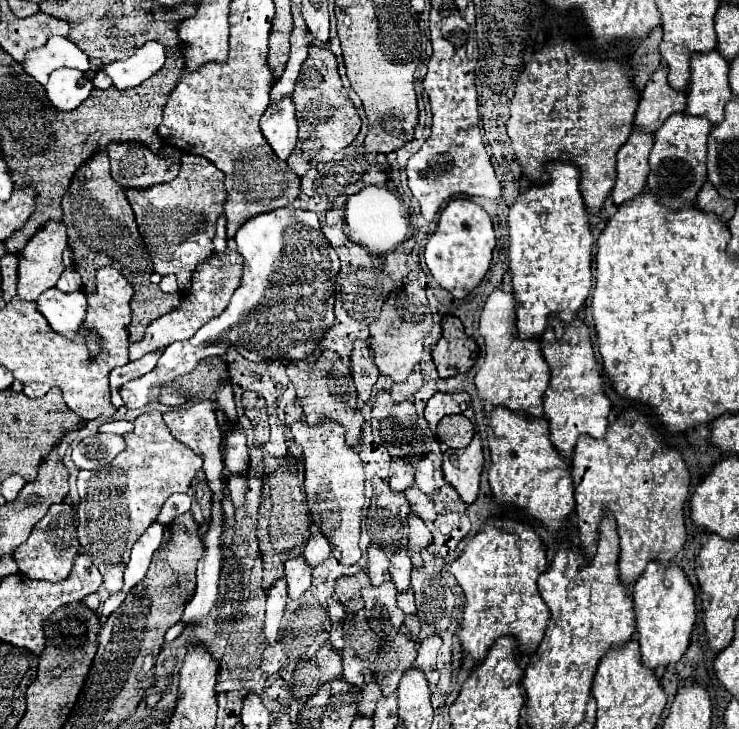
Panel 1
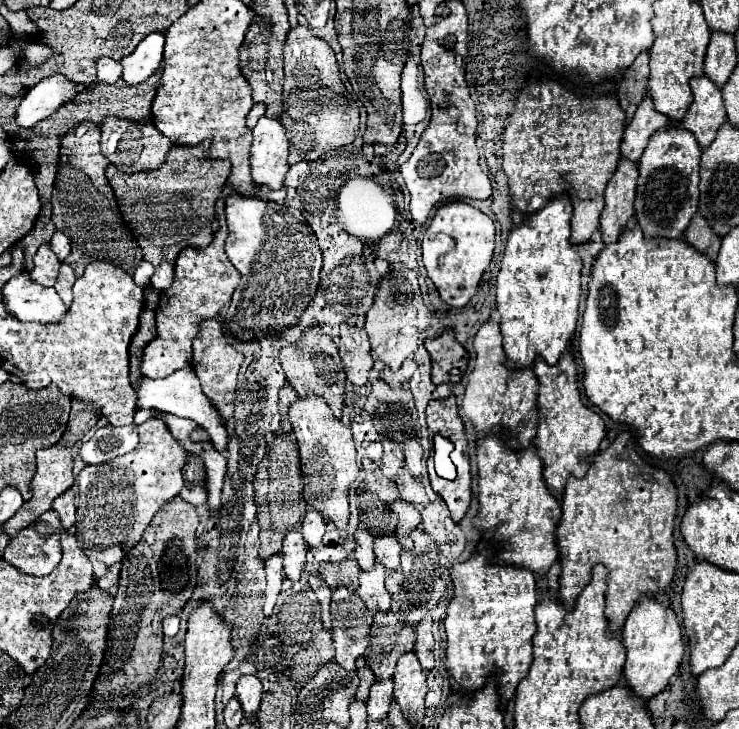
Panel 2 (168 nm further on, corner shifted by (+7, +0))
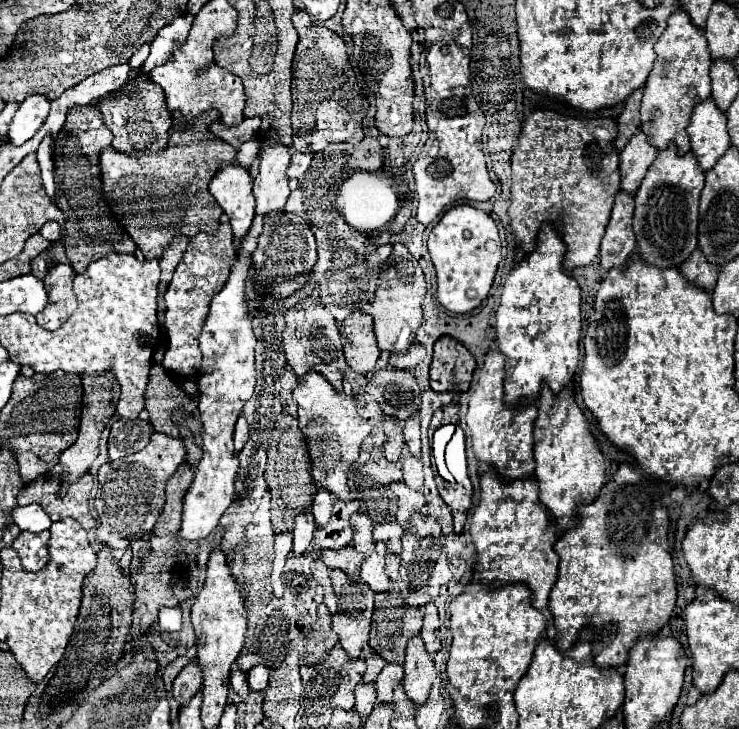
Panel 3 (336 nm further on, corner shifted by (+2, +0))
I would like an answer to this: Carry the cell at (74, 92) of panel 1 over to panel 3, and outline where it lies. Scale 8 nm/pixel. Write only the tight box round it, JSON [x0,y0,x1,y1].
[7,94,51,146]

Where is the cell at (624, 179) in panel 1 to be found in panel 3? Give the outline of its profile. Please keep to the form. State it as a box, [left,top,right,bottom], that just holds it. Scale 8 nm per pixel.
[599,190,635,270]

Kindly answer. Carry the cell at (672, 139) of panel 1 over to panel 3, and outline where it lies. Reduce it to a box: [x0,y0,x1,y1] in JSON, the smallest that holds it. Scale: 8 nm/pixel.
[633,142,705,268]

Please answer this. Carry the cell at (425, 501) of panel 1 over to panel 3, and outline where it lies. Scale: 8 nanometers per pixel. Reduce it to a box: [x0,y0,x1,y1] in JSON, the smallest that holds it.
[401,446,423,490]

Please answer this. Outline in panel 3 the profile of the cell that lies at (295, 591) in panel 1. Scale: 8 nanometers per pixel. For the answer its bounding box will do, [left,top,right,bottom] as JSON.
[293,510,315,556]

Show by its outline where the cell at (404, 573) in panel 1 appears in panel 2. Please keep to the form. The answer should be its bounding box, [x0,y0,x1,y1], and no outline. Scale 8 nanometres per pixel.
[374,536,401,568]

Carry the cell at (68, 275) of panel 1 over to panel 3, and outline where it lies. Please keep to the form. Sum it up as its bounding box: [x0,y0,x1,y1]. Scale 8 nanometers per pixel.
[37,264,77,330]

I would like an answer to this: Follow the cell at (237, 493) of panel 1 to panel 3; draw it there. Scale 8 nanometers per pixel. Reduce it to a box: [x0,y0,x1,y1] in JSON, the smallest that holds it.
[235,416,249,454]

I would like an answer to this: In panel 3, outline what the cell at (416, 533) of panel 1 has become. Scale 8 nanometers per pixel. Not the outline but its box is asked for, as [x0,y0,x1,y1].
[395,484,425,522]

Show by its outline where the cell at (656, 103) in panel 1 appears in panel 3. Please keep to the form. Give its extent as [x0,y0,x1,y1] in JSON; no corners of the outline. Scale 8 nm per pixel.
[621,128,657,192]

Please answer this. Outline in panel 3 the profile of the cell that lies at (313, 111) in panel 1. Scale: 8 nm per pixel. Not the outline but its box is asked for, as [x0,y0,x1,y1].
[291,12,369,152]

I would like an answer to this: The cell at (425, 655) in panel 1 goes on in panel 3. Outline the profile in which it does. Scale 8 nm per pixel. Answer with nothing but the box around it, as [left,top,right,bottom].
[421,602,441,654]

